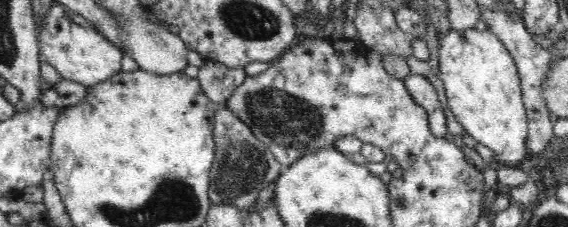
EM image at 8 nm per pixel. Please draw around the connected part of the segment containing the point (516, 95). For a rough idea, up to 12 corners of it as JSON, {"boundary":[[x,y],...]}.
{"boundary":[[489,27],[439,36],[447,104],[494,165],[529,125],[511,52]]}

